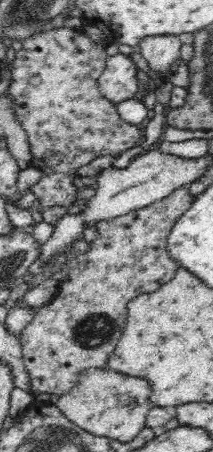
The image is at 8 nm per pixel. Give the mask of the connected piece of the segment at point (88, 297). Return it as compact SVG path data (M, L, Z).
M186 185L168 195L159 202L133 210L129 214L109 221L99 221L96 224L98 239L90 242L89 250L77 254L65 265L66 279L58 284L57 294L49 304L37 308L36 315L25 325L18 341L23 368L27 368L31 379L32 394L49 393L61 396L76 385L81 369L107 368L108 358L125 328L127 302L139 294L155 292L175 278L179 263L169 255L167 238L179 216L191 208L196 197L189 193Z

